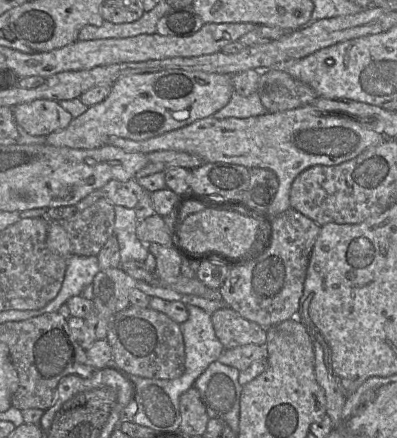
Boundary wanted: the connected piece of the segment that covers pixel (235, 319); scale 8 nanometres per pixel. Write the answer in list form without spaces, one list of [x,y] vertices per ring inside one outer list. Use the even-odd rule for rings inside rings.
[[[229,306],[216,310],[211,319],[215,334],[225,349],[248,344],[265,346],[267,342],[267,329],[243,318]]]

